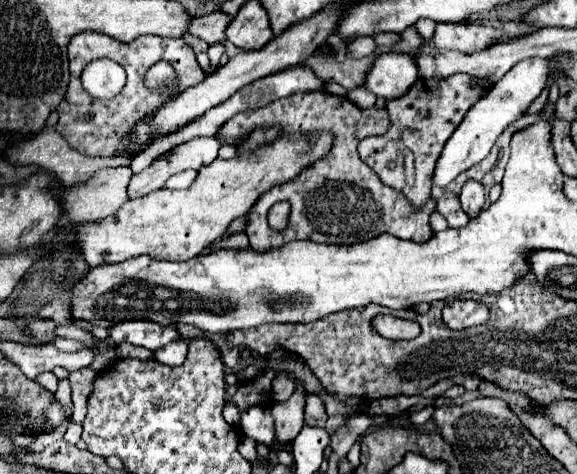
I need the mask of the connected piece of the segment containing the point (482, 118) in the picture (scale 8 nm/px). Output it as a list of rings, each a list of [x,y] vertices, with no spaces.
[[[529,58],[517,62],[481,100],[473,104],[473,108],[467,112],[459,128],[453,132],[453,136],[447,140],[437,166],[433,174],[433,182],[439,186],[447,186],[459,172],[465,172],[473,164],[481,162],[489,156],[495,140],[501,136],[501,132],[515,120],[523,116],[527,106],[543,92],[545,82],[549,76],[549,60],[545,58]]]

